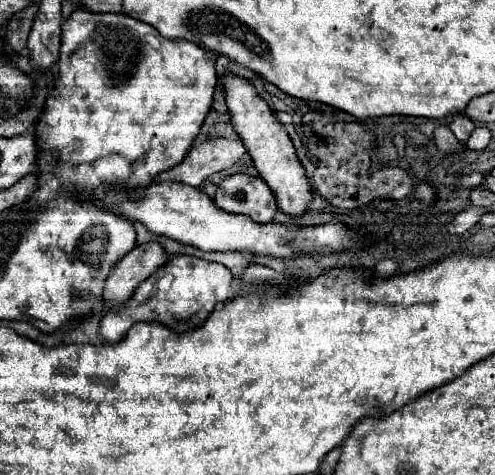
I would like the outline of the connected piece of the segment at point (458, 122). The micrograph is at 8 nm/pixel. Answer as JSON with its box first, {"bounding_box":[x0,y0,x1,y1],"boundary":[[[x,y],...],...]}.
{"bounding_box":[450,112,474,144],"boundary":[[[454,112],[450,116],[450,130],[454,132],[454,136],[464,144],[470,136],[470,132],[474,130],[474,122],[464,114],[464,112]]]}

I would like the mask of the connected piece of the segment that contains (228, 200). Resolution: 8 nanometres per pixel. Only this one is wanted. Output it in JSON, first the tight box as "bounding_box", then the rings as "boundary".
{"bounding_box":[214,174,278,222],"boundary":[[[248,174],[226,176],[216,186],[214,204],[230,214],[250,216],[254,222],[270,222],[278,208],[268,184]]]}

